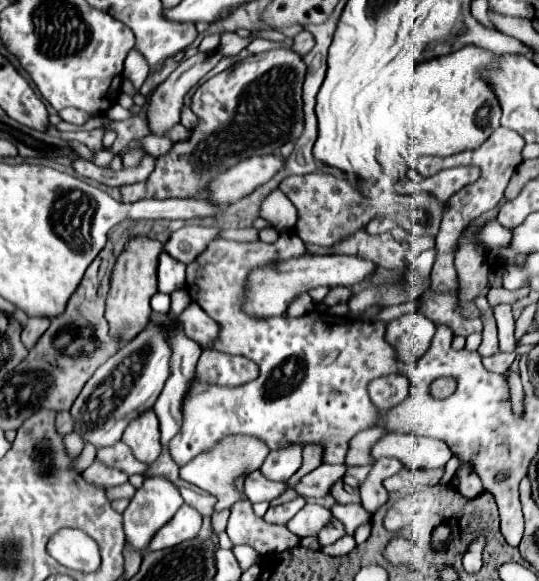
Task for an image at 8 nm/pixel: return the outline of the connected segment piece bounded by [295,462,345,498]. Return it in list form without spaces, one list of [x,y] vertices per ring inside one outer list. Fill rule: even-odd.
[[[321,464],[319,468],[315,468],[313,472],[309,472],[307,476],[301,478],[301,482],[297,484],[297,494],[301,496],[325,496],[329,494],[329,488],[343,478],[345,474],[345,464]]]

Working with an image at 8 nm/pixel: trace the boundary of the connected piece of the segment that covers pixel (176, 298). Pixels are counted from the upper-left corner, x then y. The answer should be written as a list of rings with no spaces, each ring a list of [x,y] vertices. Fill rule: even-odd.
[[[185,288],[183,290],[175,290],[171,294],[171,314],[179,316],[189,304],[191,304],[191,296],[189,296],[189,292]]]

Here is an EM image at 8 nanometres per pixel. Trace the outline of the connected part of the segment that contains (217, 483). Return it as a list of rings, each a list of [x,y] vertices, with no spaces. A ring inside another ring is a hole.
[[[235,434],[235,436],[227,436],[223,438],[219,444],[215,444],[213,450],[203,452],[199,456],[195,456],[191,462],[187,462],[185,466],[181,466],[179,474],[183,480],[187,480],[189,484],[199,486],[201,490],[213,494],[217,498],[215,504],[215,512],[225,508],[231,508],[237,502],[237,494],[231,486],[233,478],[237,478],[241,472],[253,472],[259,470],[259,466],[263,464],[265,456],[269,454],[267,444],[263,444],[259,438],[255,436],[243,436],[243,434]]]

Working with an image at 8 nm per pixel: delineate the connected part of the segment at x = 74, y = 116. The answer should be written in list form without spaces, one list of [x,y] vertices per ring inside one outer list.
[[[75,108],[63,110],[63,120],[65,120],[65,122],[71,122],[71,124],[77,124],[77,126],[83,126],[89,118],[91,118],[91,114],[81,112],[81,110],[75,110]]]

